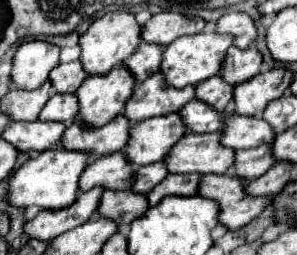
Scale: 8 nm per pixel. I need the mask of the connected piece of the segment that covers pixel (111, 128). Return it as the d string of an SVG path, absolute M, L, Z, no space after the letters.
M118 115L114 121L94 127L76 119L64 133L62 145L66 149L84 149L90 155L110 155L114 151L122 151L130 139L132 123Z

